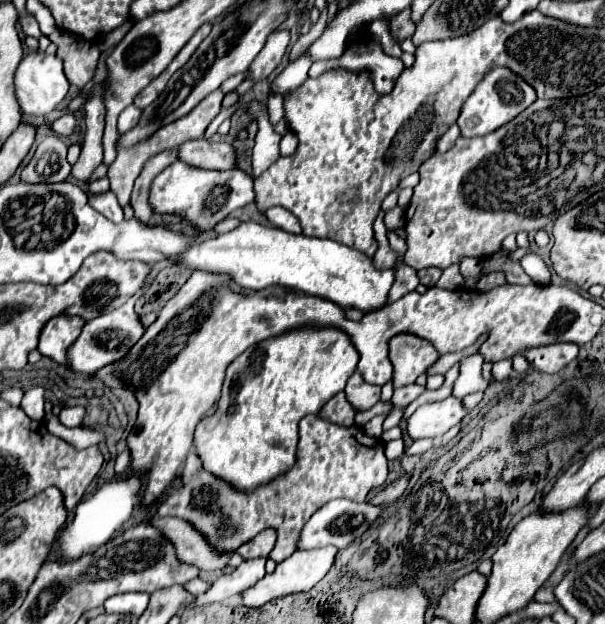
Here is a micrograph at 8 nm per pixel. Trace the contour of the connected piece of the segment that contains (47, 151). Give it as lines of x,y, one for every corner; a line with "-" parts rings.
47,136
37,146
31,162
23,168
21,180
29,184
67,180
71,164
65,158
67,158
67,144
59,136

